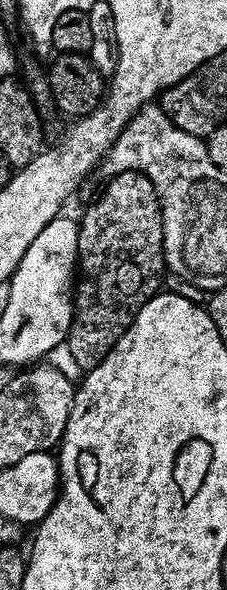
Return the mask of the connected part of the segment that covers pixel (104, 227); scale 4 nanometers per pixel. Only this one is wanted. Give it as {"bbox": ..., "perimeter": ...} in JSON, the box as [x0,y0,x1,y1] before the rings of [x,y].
{"bbox":[65,169,166,373],"perimeter":[[[121,169],[118,170],[104,187],[99,195],[99,199],[95,200],[83,213],[83,217],[79,219],[78,229],[78,257],[76,259],[76,268],[78,275],[75,279],[73,289],[73,310],[70,333],[65,342],[67,343],[71,354],[79,365],[83,373],[92,371],[111,351],[116,341],[123,336],[125,329],[135,320],[136,313],[141,309],[141,305],[145,304],[160,290],[163,276],[166,270],[166,263],[163,257],[163,210],[161,195],[158,186],[152,182],[147,175],[137,169]]]}

